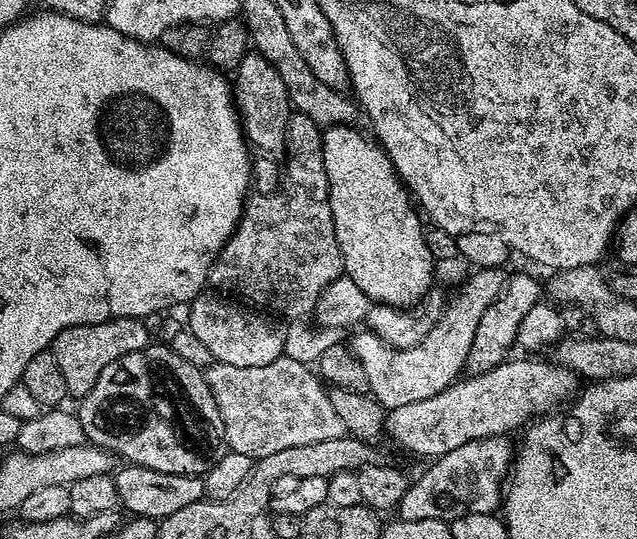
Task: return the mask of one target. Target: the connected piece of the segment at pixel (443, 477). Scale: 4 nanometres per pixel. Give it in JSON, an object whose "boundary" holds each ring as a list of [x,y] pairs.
{"boundary":[[[490,435],[486,439],[468,441],[452,453],[444,453],[422,476],[411,482],[409,489],[400,497],[396,508],[399,519],[424,521],[435,519],[451,523],[454,519],[469,515],[492,515],[503,506],[504,484],[512,470],[516,454],[515,444],[504,435]]]}

